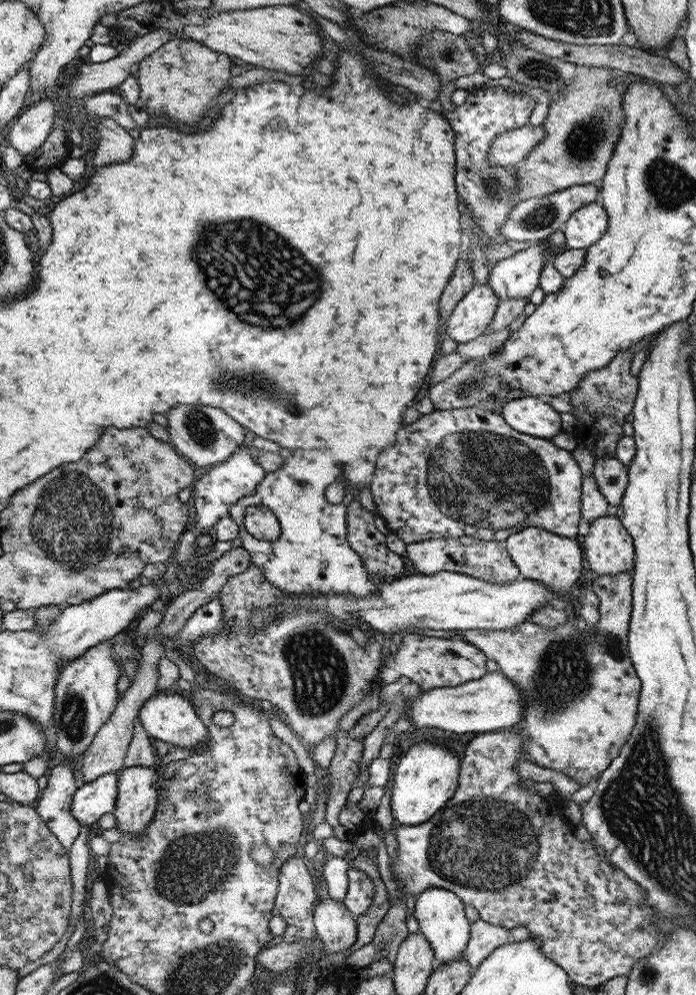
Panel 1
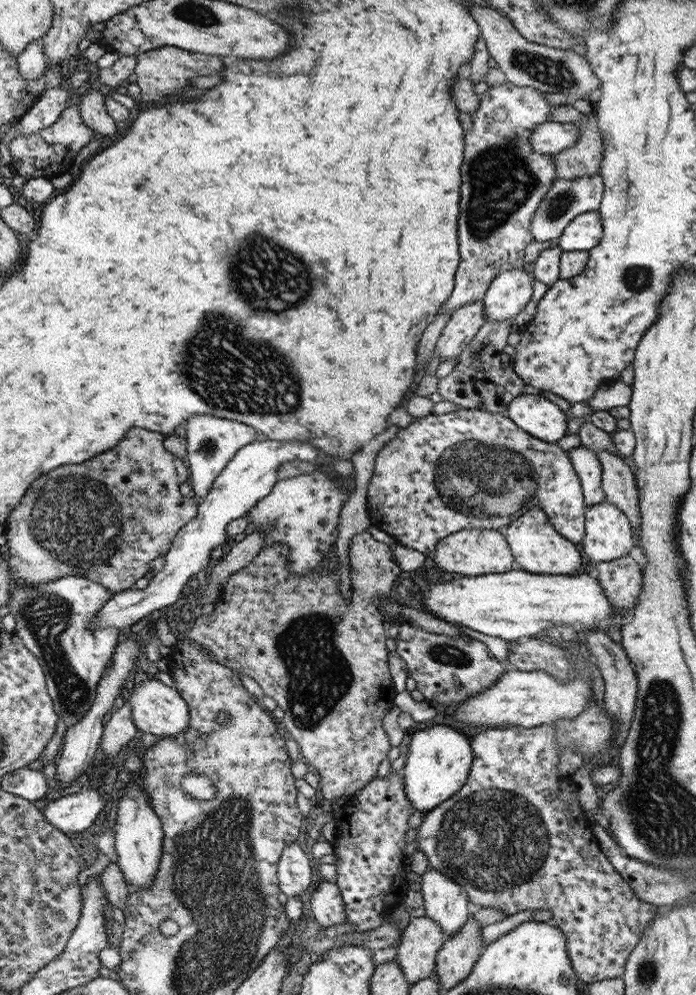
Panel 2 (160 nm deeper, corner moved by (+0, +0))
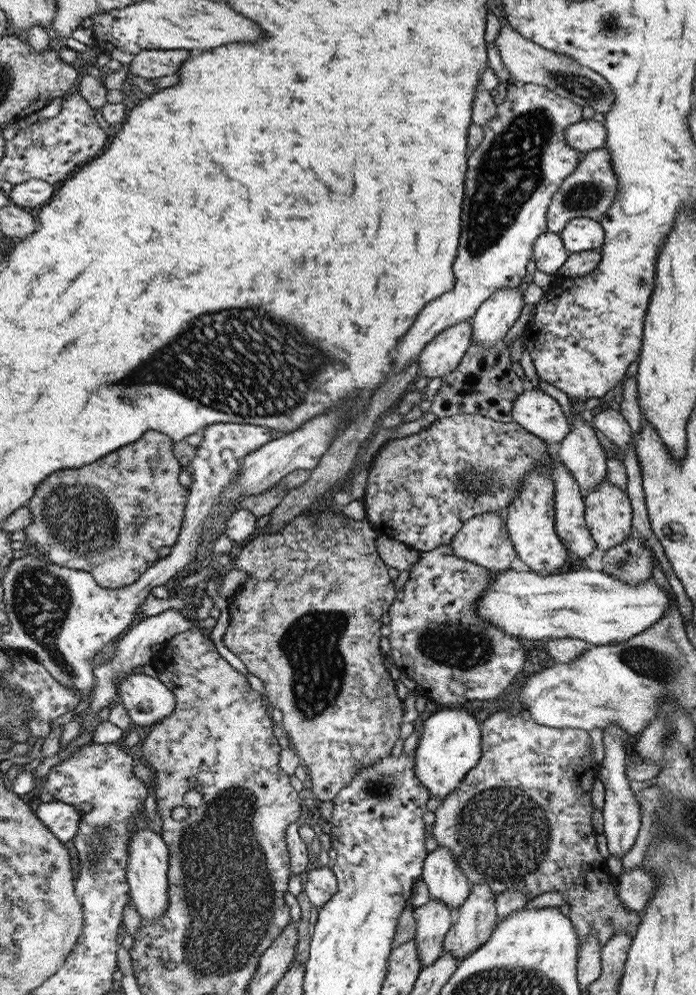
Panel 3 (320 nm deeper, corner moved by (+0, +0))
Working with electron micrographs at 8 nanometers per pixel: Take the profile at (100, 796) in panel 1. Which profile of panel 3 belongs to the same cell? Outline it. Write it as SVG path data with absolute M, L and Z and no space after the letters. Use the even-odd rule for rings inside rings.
M64 802L42 803L35 812L40 822L56 835L62 843L73 840L80 828L80 811L76 807Z

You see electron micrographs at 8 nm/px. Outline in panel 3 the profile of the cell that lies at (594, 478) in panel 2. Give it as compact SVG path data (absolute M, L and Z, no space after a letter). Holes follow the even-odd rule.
M580 401L570 402L574 428L561 442L558 456L568 467L569 473L576 477L576 482L580 483L586 495L607 476L606 456L594 428L580 414Z

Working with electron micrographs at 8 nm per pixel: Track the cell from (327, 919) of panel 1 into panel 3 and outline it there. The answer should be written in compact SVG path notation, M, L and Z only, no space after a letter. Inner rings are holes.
M330 867L310 868L305 875L303 891L306 892L312 906L320 910L336 894L337 876Z

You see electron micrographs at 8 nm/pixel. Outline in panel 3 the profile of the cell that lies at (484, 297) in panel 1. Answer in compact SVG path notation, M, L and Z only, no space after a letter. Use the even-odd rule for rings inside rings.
M471 320L452 326L433 338L419 355L418 376L444 378L460 365L473 340Z

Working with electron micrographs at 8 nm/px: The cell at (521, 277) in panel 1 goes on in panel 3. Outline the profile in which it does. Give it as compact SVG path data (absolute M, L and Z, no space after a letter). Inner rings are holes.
M500 288L500 291L496 291L496 294L479 306L479 311L471 319L473 342L482 347L496 345L520 318L520 310L525 304L524 290Z

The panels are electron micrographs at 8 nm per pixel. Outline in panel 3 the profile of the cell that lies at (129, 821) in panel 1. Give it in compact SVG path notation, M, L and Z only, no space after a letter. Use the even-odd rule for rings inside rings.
M134 829L130 833L128 886L131 902L143 920L156 922L168 910L170 885L170 848L164 843L163 836L148 829Z

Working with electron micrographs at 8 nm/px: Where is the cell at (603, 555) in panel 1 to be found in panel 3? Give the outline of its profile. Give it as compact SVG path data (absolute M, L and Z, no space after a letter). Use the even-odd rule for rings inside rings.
M604 477L604 480L595 489L591 490L591 493L585 495L587 523L593 538L597 542L598 549L608 550L626 541L628 534L630 534L630 526L633 525L633 506L630 506L630 501L627 491L611 483L607 477Z

